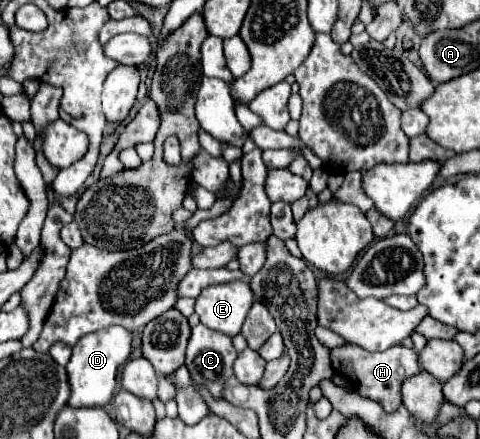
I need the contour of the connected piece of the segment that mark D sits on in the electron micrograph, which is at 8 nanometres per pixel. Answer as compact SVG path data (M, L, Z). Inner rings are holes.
M107 328L105 332L95 332L89 336L83 336L73 346L73 356L67 362L67 378L71 396L67 400L67 406L71 408L105 408L113 396L117 386L117 374L119 368L129 360L131 354L131 332L125 328Z

